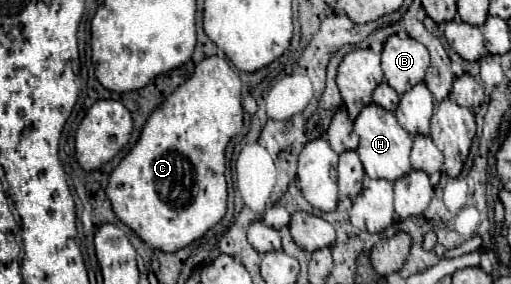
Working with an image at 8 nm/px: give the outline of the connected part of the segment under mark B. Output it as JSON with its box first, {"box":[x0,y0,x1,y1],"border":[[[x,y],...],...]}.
{"box":[381,35,429,95],"border":[[[391,35],[383,45],[381,63],[385,81],[397,91],[397,95],[403,95],[423,81],[429,67],[429,51],[411,37]]]}

